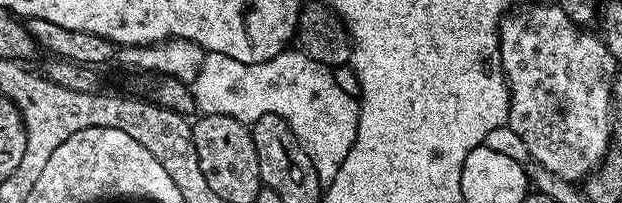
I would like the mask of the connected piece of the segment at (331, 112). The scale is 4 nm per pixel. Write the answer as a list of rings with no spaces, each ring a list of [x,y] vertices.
[[[288,50],[260,64],[237,62],[237,58],[229,58],[220,52],[208,52],[204,55],[201,70],[190,89],[191,95],[195,97],[196,109],[205,116],[225,114],[248,126],[261,118],[261,114],[277,114],[285,118],[293,134],[297,134],[301,146],[305,146],[305,154],[309,154],[313,170],[317,170],[317,178],[325,186],[331,184],[333,178],[337,178],[337,170],[341,170],[341,162],[345,162],[357,138],[360,101],[337,86],[332,69],[309,58],[302,50]]]

